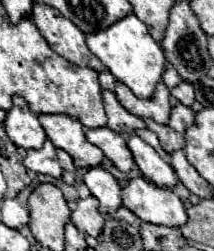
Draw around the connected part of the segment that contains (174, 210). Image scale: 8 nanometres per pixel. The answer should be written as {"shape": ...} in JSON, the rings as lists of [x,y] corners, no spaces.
{"shape":[[[144,177],[128,181],[122,189],[122,205],[142,221],[154,225],[182,227],[188,219],[186,207],[174,191],[158,187]]]}

